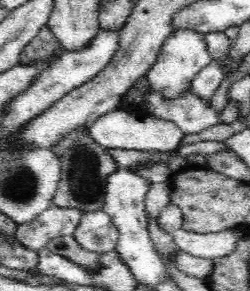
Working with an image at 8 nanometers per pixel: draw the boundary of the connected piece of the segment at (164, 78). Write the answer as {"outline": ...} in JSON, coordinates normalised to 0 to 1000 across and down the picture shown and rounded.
{"outline":[[[700,100],[652,148],[628,210],[584,254],[592,299],[652,320],[668,340],[704,340],[724,320],[768,302],[780,258],[844,213],[844,186],[812,113],[764,100]]]}

